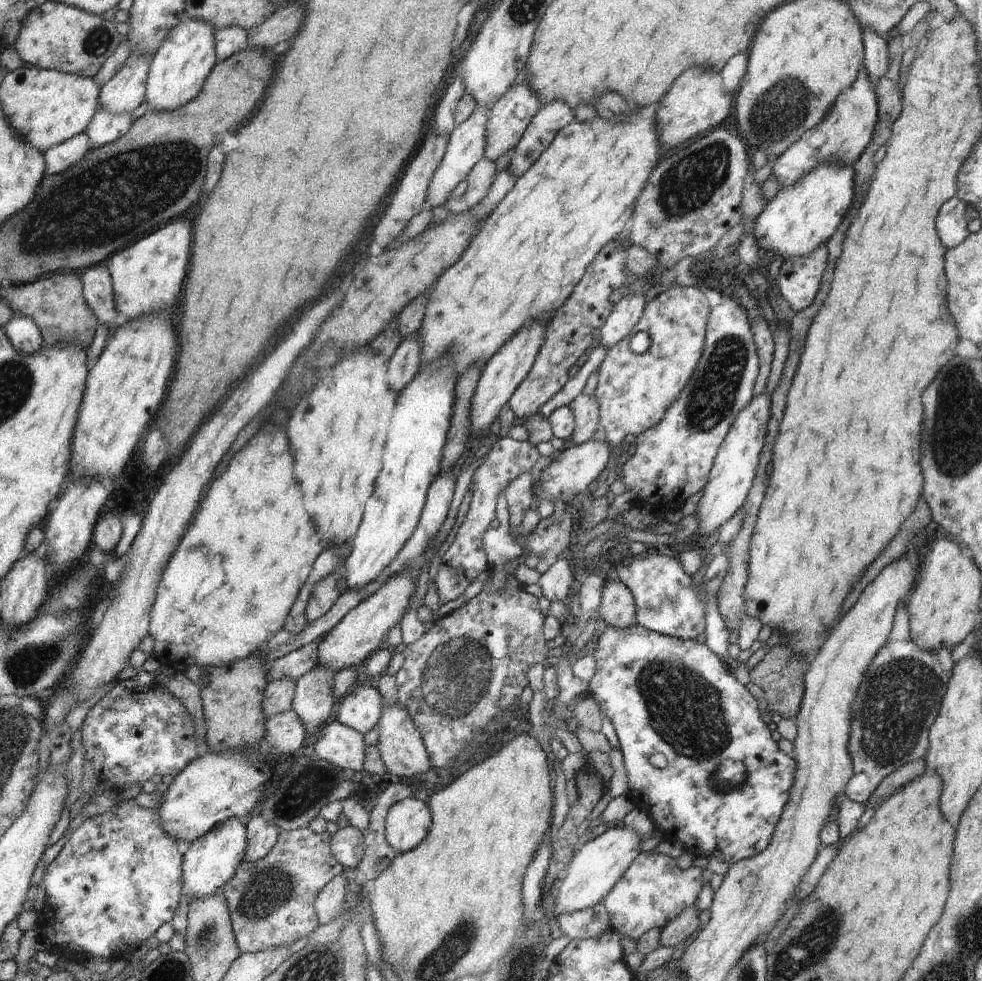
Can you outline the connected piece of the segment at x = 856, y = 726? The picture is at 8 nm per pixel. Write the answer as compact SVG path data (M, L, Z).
M907 600L897 610L888 642L880 649L859 686L852 712L848 752L853 777L845 786L851 801L865 805L883 778L894 770L924 758L929 732L939 715L941 702L955 665L952 650L923 651L909 637Z

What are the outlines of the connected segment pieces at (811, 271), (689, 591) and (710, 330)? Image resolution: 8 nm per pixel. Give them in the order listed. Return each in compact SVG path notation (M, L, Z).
M821 244L808 256L782 263L777 287L796 312L803 311L814 302L828 260L828 249L825 244Z
M654 550L639 556L625 557L620 564L613 564L613 574L620 579L632 593L635 600L636 622L646 630L657 632L661 635L681 639L695 639L700 633L705 632L705 608L710 604L707 593L703 588L696 587L691 575L684 572L683 566L677 558L658 555Z
M723 296L721 303L711 309L703 351L692 378L688 379L679 397L668 407L662 420L635 438L631 457L623 465L622 480L626 490L634 494L634 503L676 510L706 486L724 437L738 413L753 399L753 388L759 375L759 358L749 321L746 312L730 296Z

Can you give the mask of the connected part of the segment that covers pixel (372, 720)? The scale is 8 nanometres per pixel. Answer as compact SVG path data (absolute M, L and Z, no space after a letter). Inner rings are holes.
M368 682L356 685L339 704L337 720L363 735L377 726L385 707L382 695Z

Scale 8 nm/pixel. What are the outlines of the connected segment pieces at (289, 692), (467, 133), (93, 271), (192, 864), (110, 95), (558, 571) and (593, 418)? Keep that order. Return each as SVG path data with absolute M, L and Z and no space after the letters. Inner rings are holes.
M278 681L266 686L261 708L265 722L276 715L291 710L295 687L296 684L292 681Z
M477 106L474 112L449 134L449 141L444 156L440 164L436 167L435 173L429 182L426 195L427 207L442 207L443 204L452 196L454 188L461 181L464 180L472 167L480 162L483 158L485 149L485 140L487 137L487 118L489 110L484 107Z
M104 264L91 266L90 268L84 269L79 273L79 277L81 278L83 284L84 300L88 303L88 306L92 309L92 312L96 315L97 321L100 324L104 324L104 326L108 328L108 336L110 336L110 334L114 333L123 322L116 317L119 315L119 312L117 311L114 302L114 293L110 273Z
M228 819L207 835L196 839L183 854L182 889L191 899L205 899L222 890L234 878L236 869L244 858L246 840L245 821Z
M137 51L132 53L124 66L99 90L99 110L106 109L112 114L131 113L138 108L142 102L145 102L144 95L146 92L146 79L149 73L152 55Z
M569 555L558 558L545 573L541 574L537 582L542 589L543 596L551 603L568 602L576 586L572 576L573 570Z
M580 393L569 403L575 416L575 427L569 445L587 443L594 436L599 424L599 406L594 395Z

